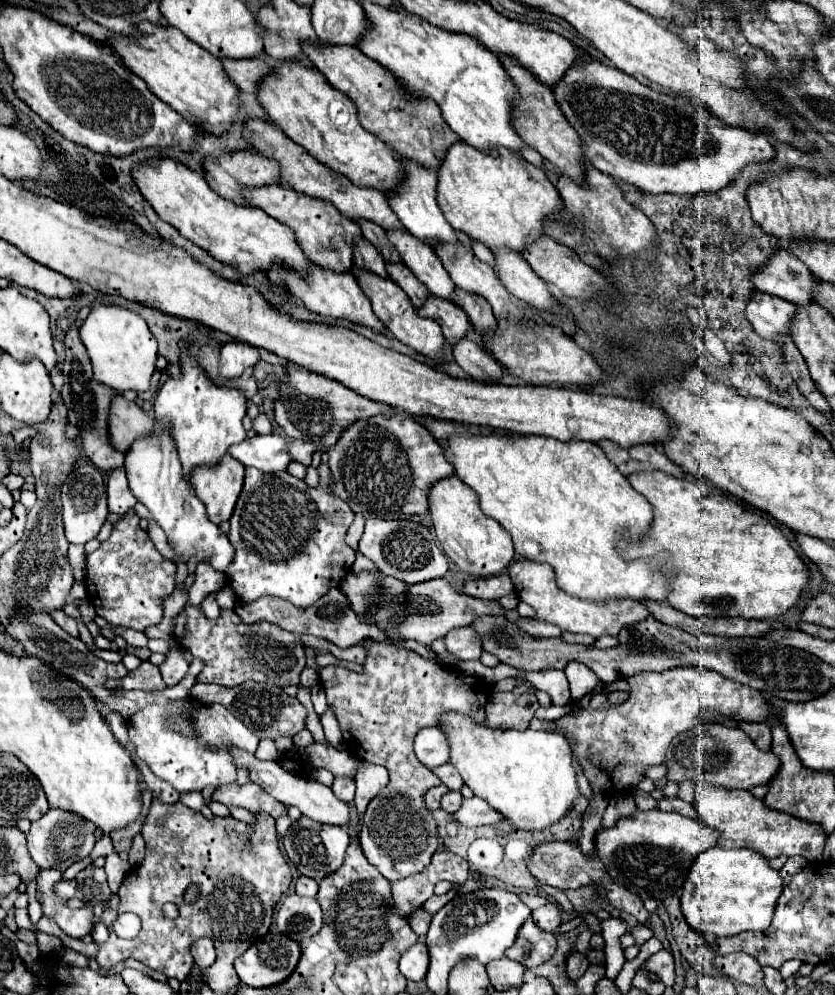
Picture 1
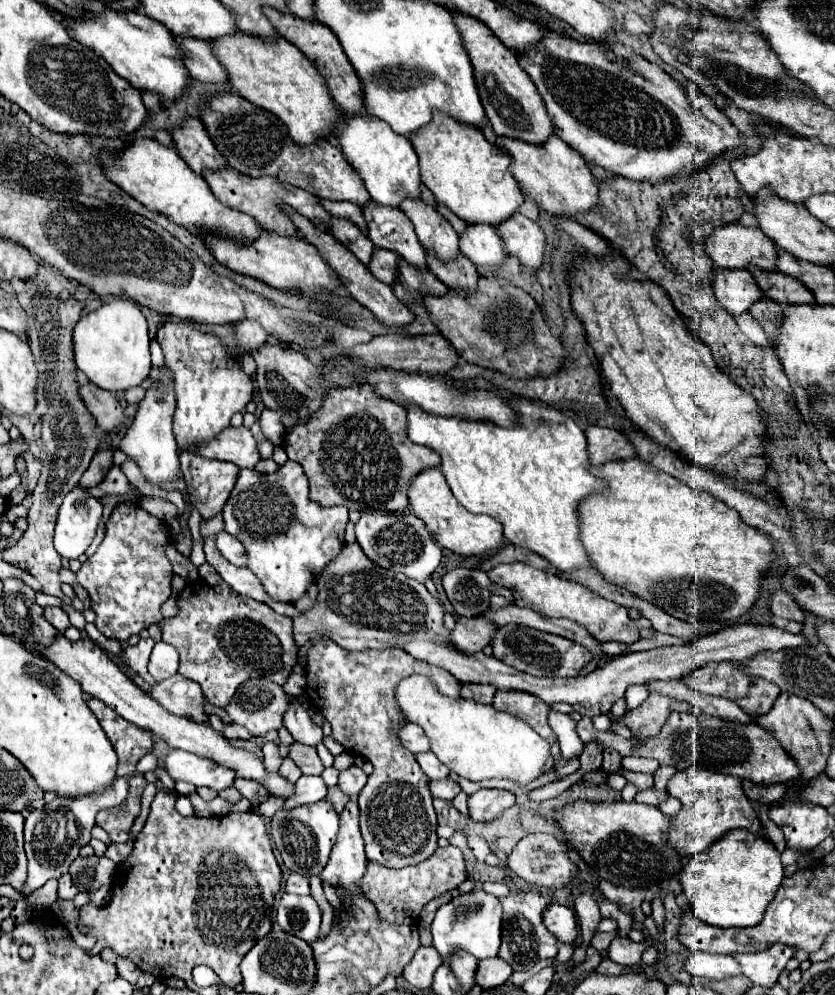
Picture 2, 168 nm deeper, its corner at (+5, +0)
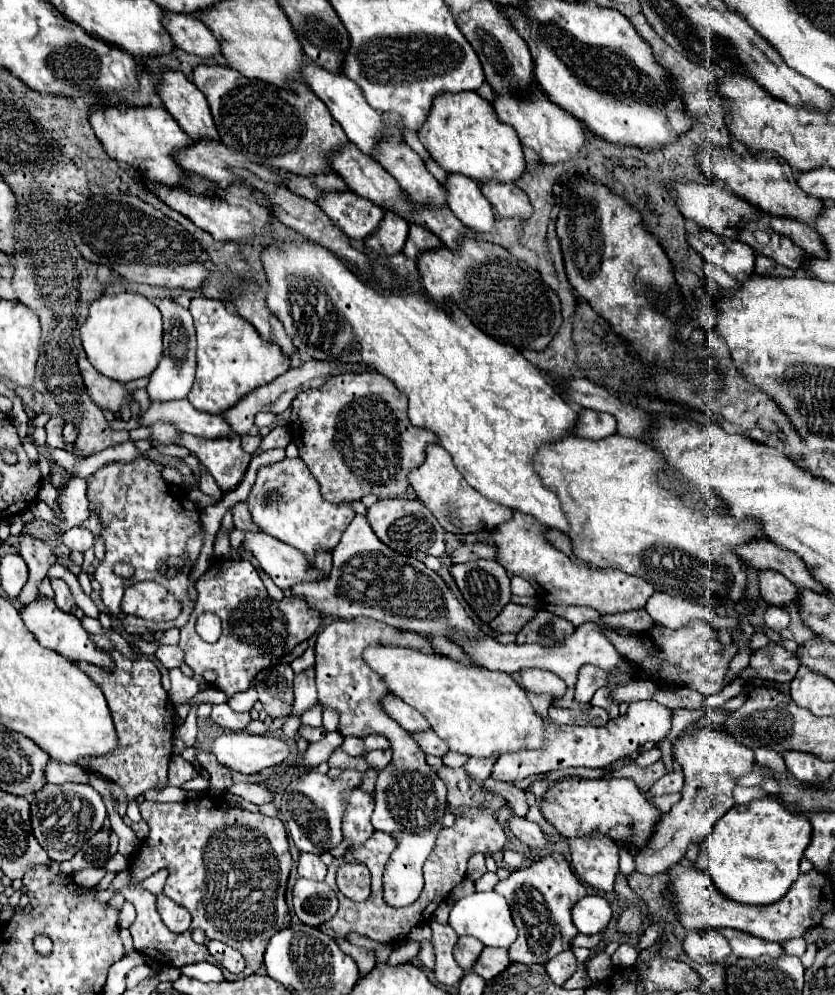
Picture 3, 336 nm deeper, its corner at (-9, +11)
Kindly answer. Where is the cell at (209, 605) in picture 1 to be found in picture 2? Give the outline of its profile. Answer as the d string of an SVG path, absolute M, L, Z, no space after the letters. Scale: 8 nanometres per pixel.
M208 563L200 565L200 567L198 567L198 573L200 573L200 577L202 577L210 587L216 587L216 585L222 581L220 575L218 575L218 571L216 571L212 565L208 565Z

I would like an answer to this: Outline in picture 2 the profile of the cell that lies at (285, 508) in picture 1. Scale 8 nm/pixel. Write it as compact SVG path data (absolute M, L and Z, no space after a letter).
M288 461L284 467L280 467L270 475L256 473L254 469L240 469L236 487L222 515L226 531L236 539L240 539L248 551L248 569L256 573L256 577L262 581L270 597L284 603L296 603L306 593L308 585L320 577L322 567L326 567L328 561L332 561L332 557L340 553L340 547L344 543L344 527L348 523L346 507L326 509L318 507L318 503L312 503L308 499L308 479L302 467L292 461Z

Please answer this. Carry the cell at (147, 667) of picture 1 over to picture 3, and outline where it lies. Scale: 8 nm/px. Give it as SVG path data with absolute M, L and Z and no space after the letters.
M214 704L212 706L212 714L210 718L222 726L222 728L228 728L228 730L244 730L248 726L248 722L252 720L250 718L250 712L234 712L228 704Z

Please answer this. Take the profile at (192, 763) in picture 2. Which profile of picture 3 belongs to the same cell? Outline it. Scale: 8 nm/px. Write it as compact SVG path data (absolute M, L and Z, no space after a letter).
M228 732L218 736L210 750L216 760L240 774L258 774L264 768L282 764L290 748L280 738L254 736L248 732Z

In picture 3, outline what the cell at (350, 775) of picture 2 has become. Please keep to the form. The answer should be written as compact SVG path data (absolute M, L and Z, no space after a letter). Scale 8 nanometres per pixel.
M372 750L366 754L366 762L372 770L382 770L392 760L392 750Z

